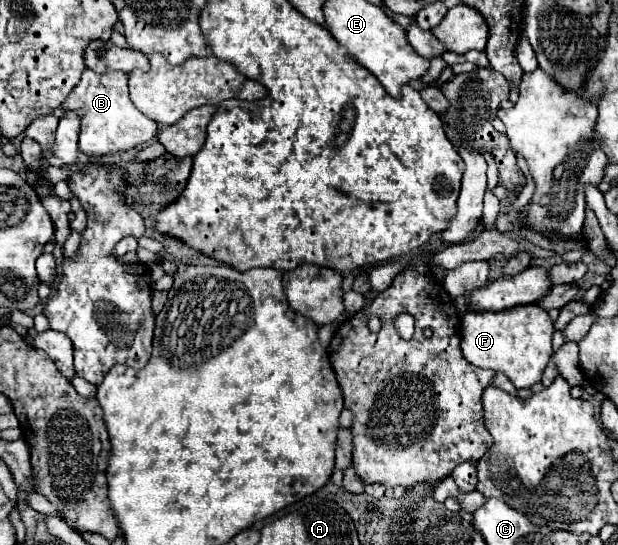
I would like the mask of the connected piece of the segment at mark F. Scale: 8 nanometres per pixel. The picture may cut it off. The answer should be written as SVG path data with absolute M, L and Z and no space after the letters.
M519 305L505 311L467 311L463 315L463 357L475 365L505 373L517 389L529 389L541 381L553 349L553 321L539 305Z

